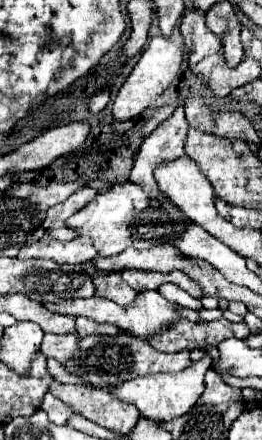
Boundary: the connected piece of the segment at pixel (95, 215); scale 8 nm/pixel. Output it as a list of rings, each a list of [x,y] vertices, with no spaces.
[[[125,183],[117,189],[99,193],[89,205],[67,219],[67,227],[75,229],[79,235],[89,235],[95,241],[95,249],[101,257],[111,257],[127,247],[149,249],[155,245],[175,245],[183,231],[189,227],[183,211],[171,203],[167,195],[151,197],[141,185]]]

